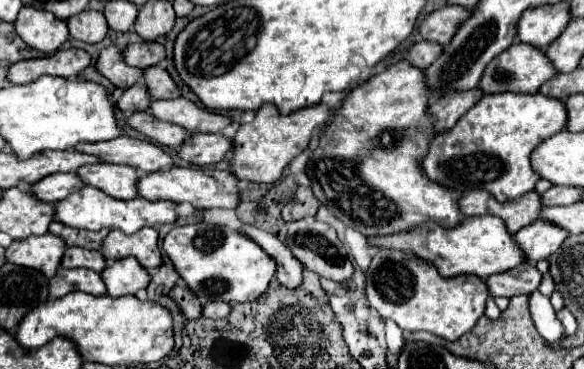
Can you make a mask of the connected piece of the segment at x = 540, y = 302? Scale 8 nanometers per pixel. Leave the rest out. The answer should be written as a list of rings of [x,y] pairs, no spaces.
[[[539,289],[533,291],[533,315],[531,317],[543,339],[547,339],[549,343],[563,339],[563,327],[559,319],[555,317],[555,309],[551,307],[549,299],[539,293]]]

